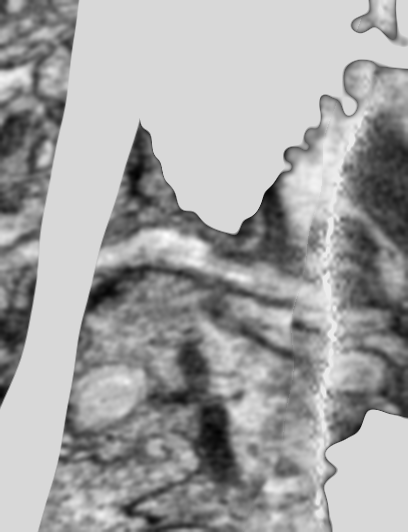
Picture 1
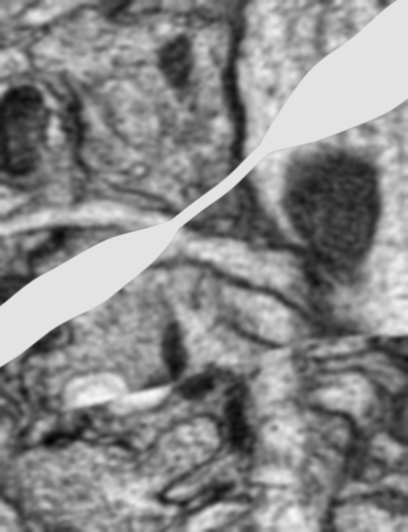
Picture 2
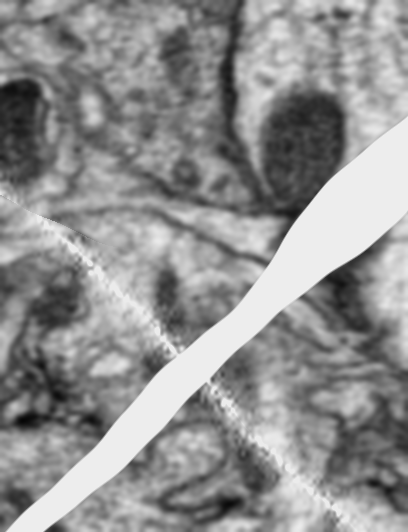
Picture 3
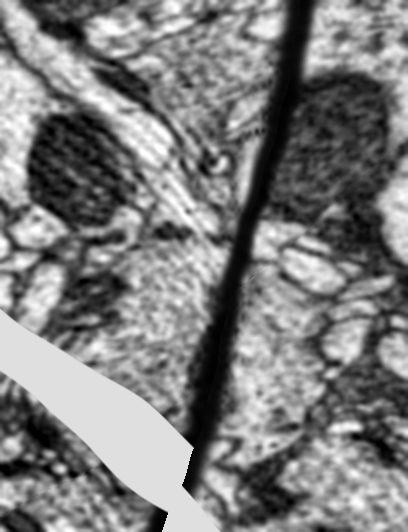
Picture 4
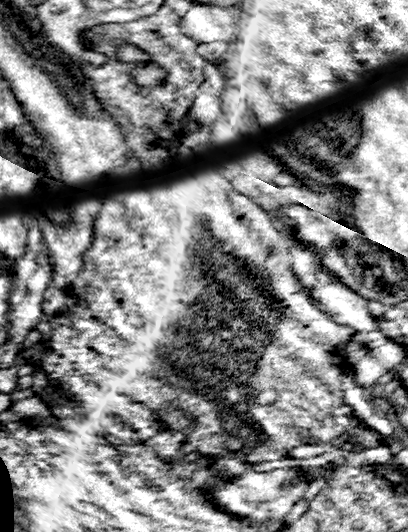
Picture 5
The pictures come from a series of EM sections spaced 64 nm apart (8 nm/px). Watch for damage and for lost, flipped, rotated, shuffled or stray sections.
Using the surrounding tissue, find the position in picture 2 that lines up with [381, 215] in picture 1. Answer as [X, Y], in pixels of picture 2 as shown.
[326, 253]

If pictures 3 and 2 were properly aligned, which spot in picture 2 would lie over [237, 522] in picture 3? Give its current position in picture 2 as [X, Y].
[230, 505]

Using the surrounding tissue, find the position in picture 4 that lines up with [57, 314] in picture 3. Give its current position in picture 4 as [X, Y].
[85, 320]

